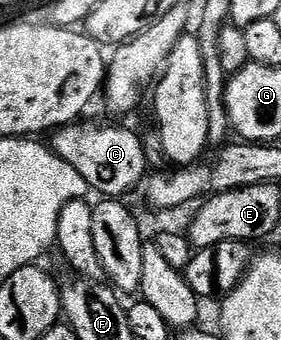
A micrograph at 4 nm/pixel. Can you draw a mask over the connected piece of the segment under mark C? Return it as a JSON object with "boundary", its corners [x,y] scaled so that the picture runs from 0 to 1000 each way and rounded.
{"boundary":[[[270,356],[206,376],[178,400],[181,441],[302,521],[327,565],[356,562],[367,579],[452,579],[438,574],[459,571],[480,547],[484,559],[530,503],[498,400],[452,374],[349,374],[338,362],[295,359]]]}

